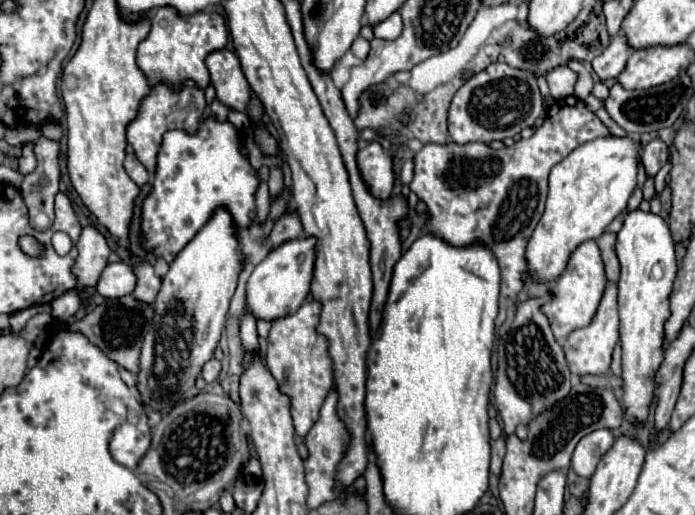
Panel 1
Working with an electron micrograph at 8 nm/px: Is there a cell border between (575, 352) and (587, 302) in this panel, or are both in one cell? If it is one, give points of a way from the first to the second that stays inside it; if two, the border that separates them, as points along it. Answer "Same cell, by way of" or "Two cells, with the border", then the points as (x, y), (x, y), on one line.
Two cells, with the border (562, 343), (570, 332), (590, 324), (609, 281)

